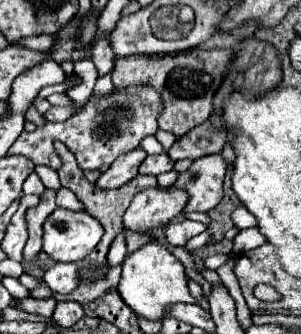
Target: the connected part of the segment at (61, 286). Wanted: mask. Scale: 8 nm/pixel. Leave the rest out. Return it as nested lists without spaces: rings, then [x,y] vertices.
[[[54,264],[52,268],[46,270],[44,282],[50,286],[52,292],[70,294],[78,286],[78,280],[74,278],[76,272],[78,272],[78,264]]]

